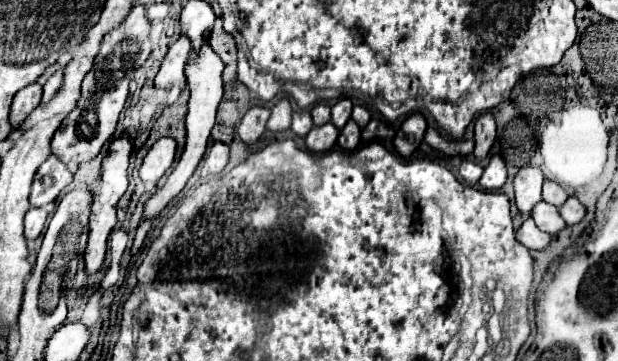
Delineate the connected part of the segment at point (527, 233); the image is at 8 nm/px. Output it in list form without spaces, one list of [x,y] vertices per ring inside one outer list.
[[[532,217],[526,219],[526,221],[522,223],[522,227],[516,231],[516,239],[518,239],[522,245],[526,245],[528,249],[532,249],[532,251],[546,249],[548,243],[550,243],[550,235],[544,233],[544,231],[540,231],[540,229],[536,227],[536,223],[534,223]]]

